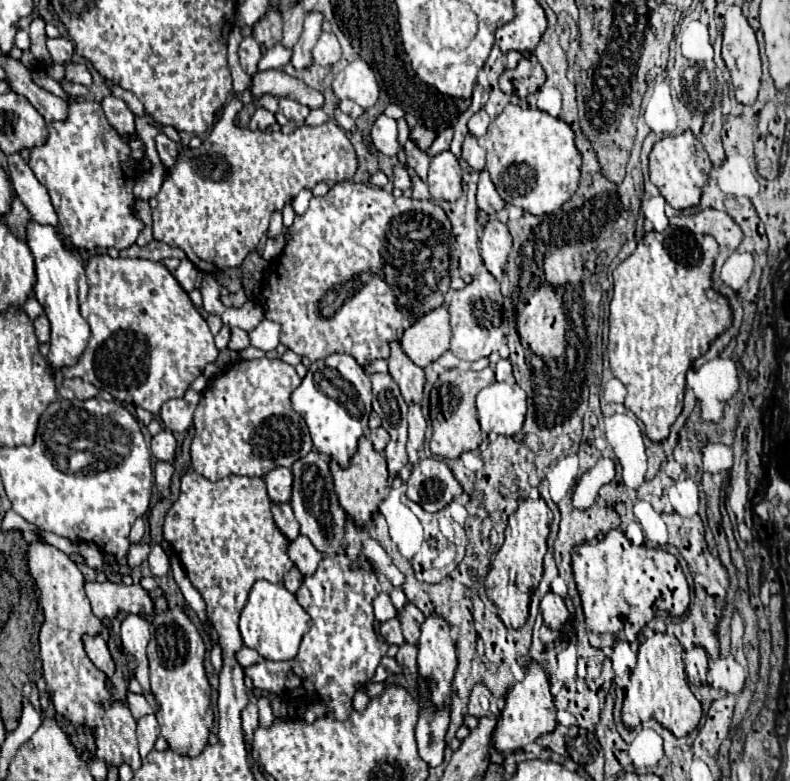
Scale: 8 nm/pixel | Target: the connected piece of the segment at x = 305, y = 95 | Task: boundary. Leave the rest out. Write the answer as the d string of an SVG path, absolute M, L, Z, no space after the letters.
M266 70L266 72L258 72L252 78L252 94L254 96L264 96L264 94L272 94L272 96L290 96L294 100L298 100L300 104L316 110L324 106L324 96L322 92L306 86L302 80L288 76L282 70Z

